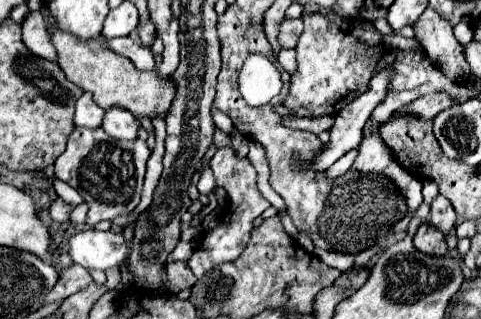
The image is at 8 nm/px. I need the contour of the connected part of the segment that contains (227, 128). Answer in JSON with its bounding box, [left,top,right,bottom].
[211,106,233,134]

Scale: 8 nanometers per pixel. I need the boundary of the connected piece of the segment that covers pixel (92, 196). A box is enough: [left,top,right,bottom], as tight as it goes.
[54,127,150,227]

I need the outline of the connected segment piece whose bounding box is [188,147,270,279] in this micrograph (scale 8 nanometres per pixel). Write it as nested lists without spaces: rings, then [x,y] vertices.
[[[224,147],[224,149],[218,149],[218,151],[216,151],[216,155],[214,155],[212,161],[210,161],[210,167],[212,167],[212,171],[214,171],[216,185],[226,189],[226,193],[228,193],[228,203],[226,203],[226,207],[224,207],[224,215],[220,215],[218,225],[216,225],[212,231],[206,231],[206,233],[202,235],[196,253],[188,259],[188,265],[190,265],[192,273],[194,273],[198,279],[202,279],[204,273],[210,271],[212,267],[216,267],[216,265],[220,265],[220,263],[224,263],[224,261],[236,259],[236,257],[244,251],[244,247],[246,247],[246,243],[248,243],[248,239],[250,239],[252,221],[254,221],[258,215],[262,215],[262,213],[270,207],[270,203],[262,197],[262,193],[260,193],[258,187],[256,187],[256,169],[254,169],[254,165],[250,163],[248,157],[240,159],[240,157],[236,157],[234,149]]]

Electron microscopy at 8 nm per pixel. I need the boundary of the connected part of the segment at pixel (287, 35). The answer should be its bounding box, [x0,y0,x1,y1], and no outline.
[278,19,302,49]

